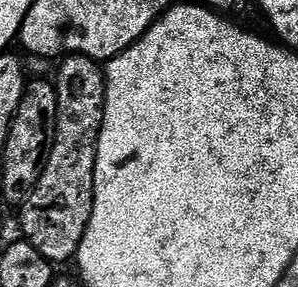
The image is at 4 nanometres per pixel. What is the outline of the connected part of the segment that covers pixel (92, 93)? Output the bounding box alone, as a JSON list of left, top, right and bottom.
[19,54,105,264]

